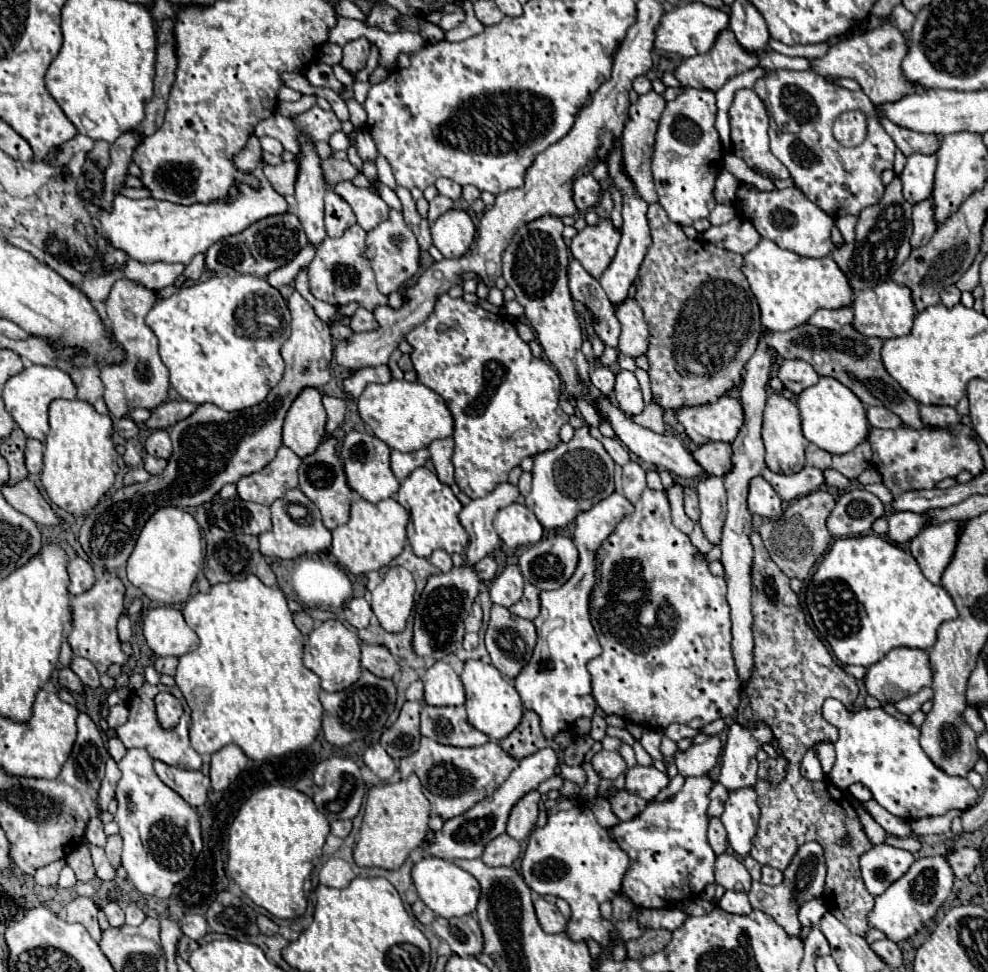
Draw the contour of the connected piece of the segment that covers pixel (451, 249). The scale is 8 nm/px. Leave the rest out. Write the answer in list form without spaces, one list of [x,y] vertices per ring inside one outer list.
[[[451,209],[443,213],[431,225],[433,245],[441,251],[445,259],[459,259],[463,253],[467,253],[473,237],[475,225],[471,217],[461,209]]]

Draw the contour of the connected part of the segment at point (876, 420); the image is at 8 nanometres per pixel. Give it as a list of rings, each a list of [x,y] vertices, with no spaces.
[[[867,407],[867,419],[871,427],[881,427],[881,429],[895,429],[903,425],[903,421],[885,407]]]

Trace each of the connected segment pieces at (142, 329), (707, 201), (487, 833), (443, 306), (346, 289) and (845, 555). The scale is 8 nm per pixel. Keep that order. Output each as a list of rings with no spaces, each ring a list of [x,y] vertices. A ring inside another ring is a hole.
[[[115,281],[111,293],[107,297],[107,317],[111,321],[111,331],[115,339],[127,349],[127,365],[119,365],[119,369],[101,369],[101,379],[105,383],[105,403],[111,407],[113,417],[127,417],[131,409],[147,407],[155,409],[167,399],[169,389],[169,373],[157,353],[157,337],[145,325],[145,315],[155,305],[155,293],[149,289],[139,289],[139,285],[127,285],[127,281]]]
[[[683,87],[683,93],[679,93],[673,101],[669,101],[661,115],[651,167],[653,167],[653,179],[659,193],[659,203],[667,211],[669,219],[677,225],[693,225],[697,219],[709,217],[709,213],[717,205],[713,197],[713,187],[721,171],[725,151],[721,147],[721,139],[715,129],[715,117],[717,117],[715,93],[711,89],[695,89],[695,87]]]
[[[551,747],[539,749],[537,753],[525,757],[519,761],[519,767],[507,777],[507,781],[489,797],[485,797],[483,801],[479,801],[477,805],[473,805],[467,813],[453,817],[451,821],[447,821],[443,825],[443,829],[439,833],[429,831],[427,833],[427,845],[423,847],[425,853],[441,857],[441,859],[475,859],[483,855],[483,849],[499,835],[505,833],[507,827],[507,819],[509,813],[513,809],[513,805],[527,795],[529,791],[537,789],[541,781],[549,779],[555,775],[555,765],[557,765],[557,753]]]
[[[443,293],[437,297],[429,319],[407,333],[407,341],[413,345],[411,361],[419,381],[439,393],[455,417],[455,483],[467,497],[479,499],[489,495],[499,483],[507,481],[509,471],[525,457],[535,457],[537,453],[555,449],[561,443],[559,429],[569,421],[559,407],[561,379],[541,357],[533,357],[529,345],[505,317],[487,313],[475,303],[451,299]]]
[[[355,223],[341,237],[327,237],[323,241],[309,265],[309,289],[315,299],[331,303],[335,307],[359,303],[369,311],[373,311],[377,305],[387,303],[387,297],[383,297],[375,285],[373,269],[365,257],[365,237],[367,233]]]
[[[879,535],[837,539],[817,567],[811,583],[807,585],[805,603],[817,631],[831,645],[833,655],[843,665],[863,667],[871,667],[873,663],[881,661],[885,653],[895,647],[911,647],[923,651],[931,649],[937,639],[939,625],[957,617],[951,595],[941,585],[931,585],[923,577],[913,555]]]

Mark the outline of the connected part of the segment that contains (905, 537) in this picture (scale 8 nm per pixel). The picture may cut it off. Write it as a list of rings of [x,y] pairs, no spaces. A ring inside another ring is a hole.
[[[899,511],[899,513],[893,513],[887,521],[889,521],[889,533],[887,533],[889,539],[899,545],[905,545],[927,525],[927,515]]]

